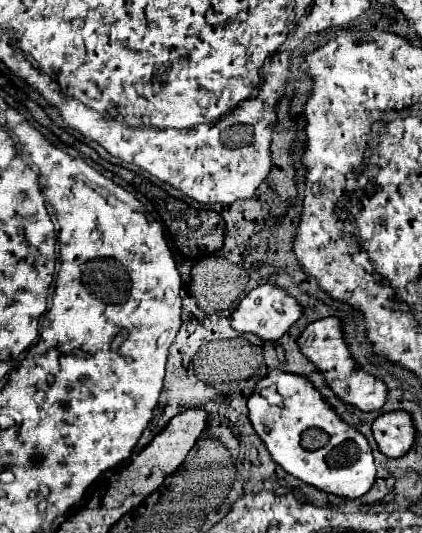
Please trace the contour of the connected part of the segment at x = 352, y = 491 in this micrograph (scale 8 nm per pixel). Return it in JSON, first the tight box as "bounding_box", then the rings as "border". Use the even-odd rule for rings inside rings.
{"bounding_box":[248,370,376,498],"border":[[[272,370],[256,384],[248,400],[248,410],[250,410],[250,422],[256,434],[264,440],[274,462],[278,462],[288,474],[324,492],[338,494],[344,498],[358,498],[370,490],[376,478],[376,468],[374,468],[374,456],[366,436],[354,430],[352,426],[348,426],[334,412],[334,408],[330,408],[330,404],[322,400],[322,394],[304,376],[290,374],[284,370]],[[266,386],[276,388],[276,392],[282,396],[282,406],[270,406],[266,402],[266,398],[260,394]],[[308,428],[326,430],[330,434],[330,442],[324,448],[314,452],[304,450],[300,446],[300,436]]]}

